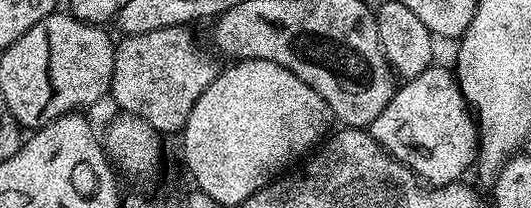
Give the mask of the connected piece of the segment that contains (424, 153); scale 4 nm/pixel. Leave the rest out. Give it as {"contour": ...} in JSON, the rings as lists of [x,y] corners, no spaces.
{"contour":[[[440,64],[428,66],[419,76],[402,81],[391,100],[367,127],[369,135],[388,154],[413,171],[430,187],[462,181],[477,161],[477,123],[461,95],[457,79]]]}

